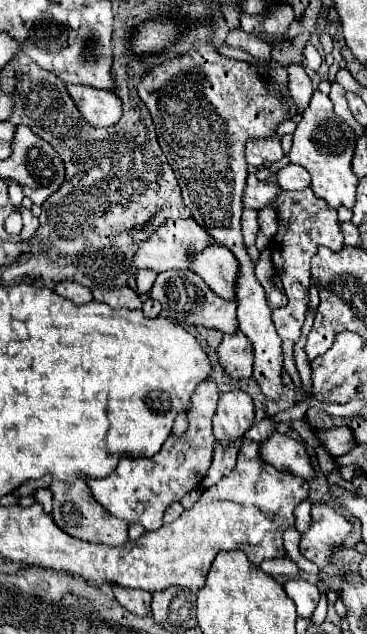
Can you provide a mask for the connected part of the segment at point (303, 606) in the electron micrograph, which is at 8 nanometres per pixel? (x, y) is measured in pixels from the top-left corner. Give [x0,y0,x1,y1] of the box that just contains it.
[284,580,320,618]

